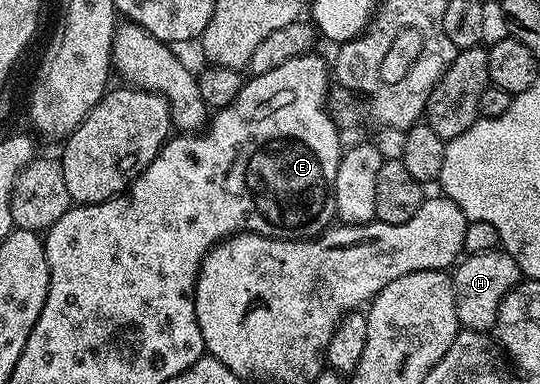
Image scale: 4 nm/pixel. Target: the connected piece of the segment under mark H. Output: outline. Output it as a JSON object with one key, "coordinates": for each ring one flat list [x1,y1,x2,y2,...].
{"coordinates":[[496,248,486,253,468,254,452,270,451,276,455,291,455,303,457,304,458,322,466,329,484,333,496,326,499,303,503,303,505,296,517,288,523,274,509,253]]}

